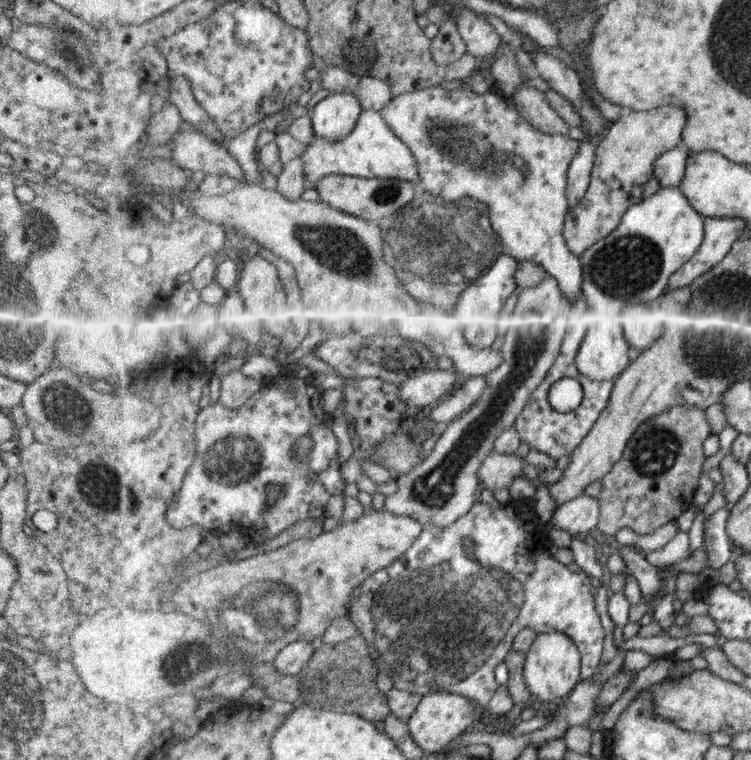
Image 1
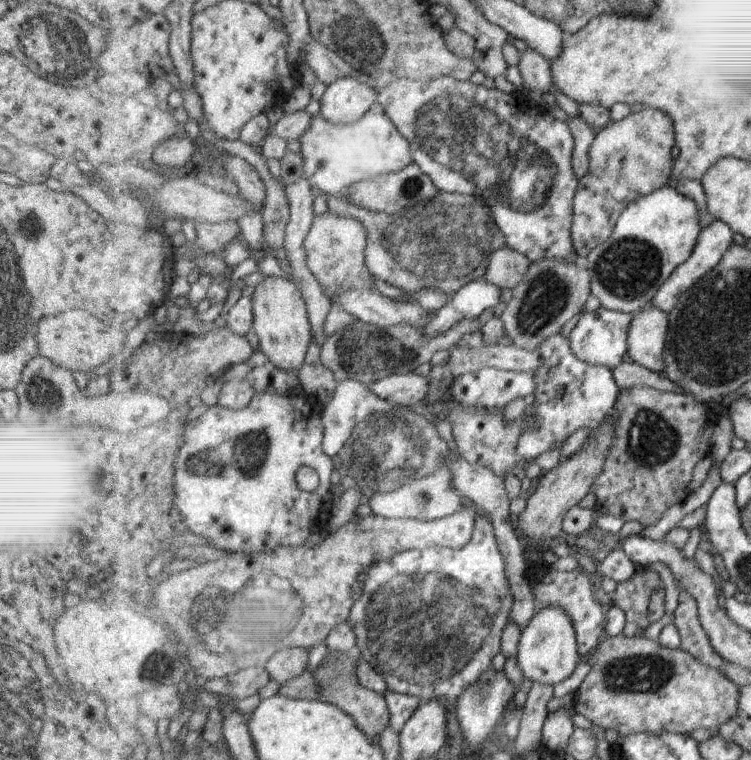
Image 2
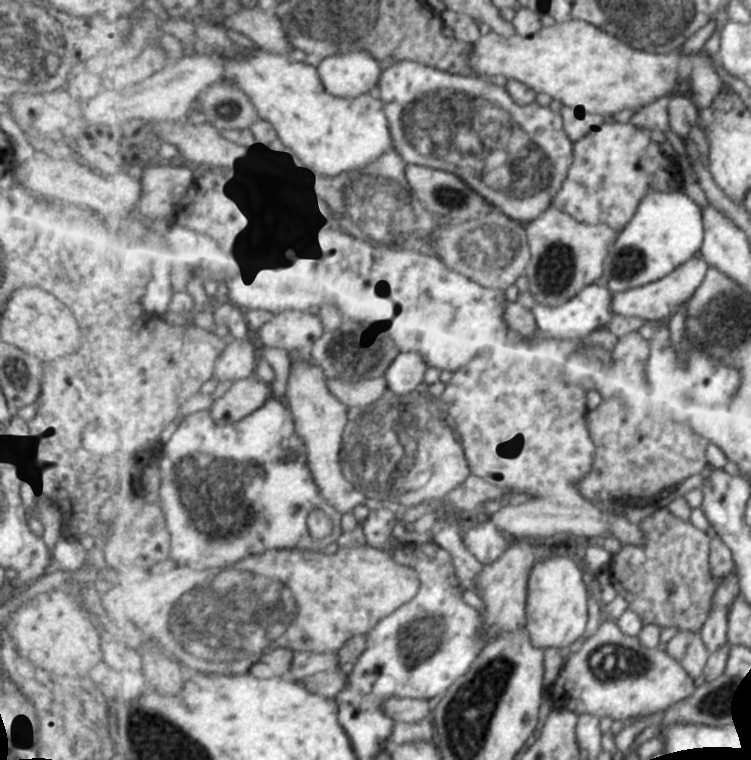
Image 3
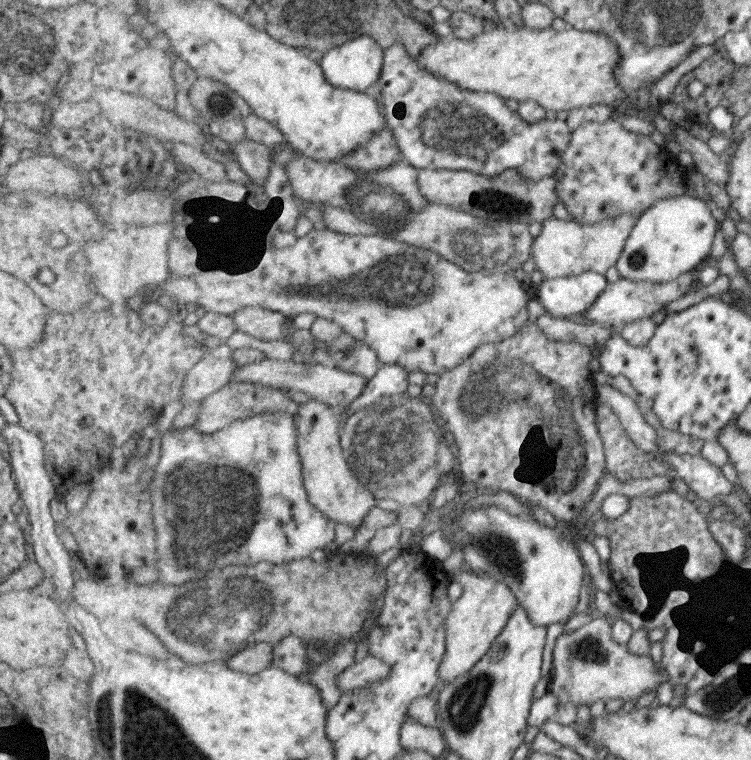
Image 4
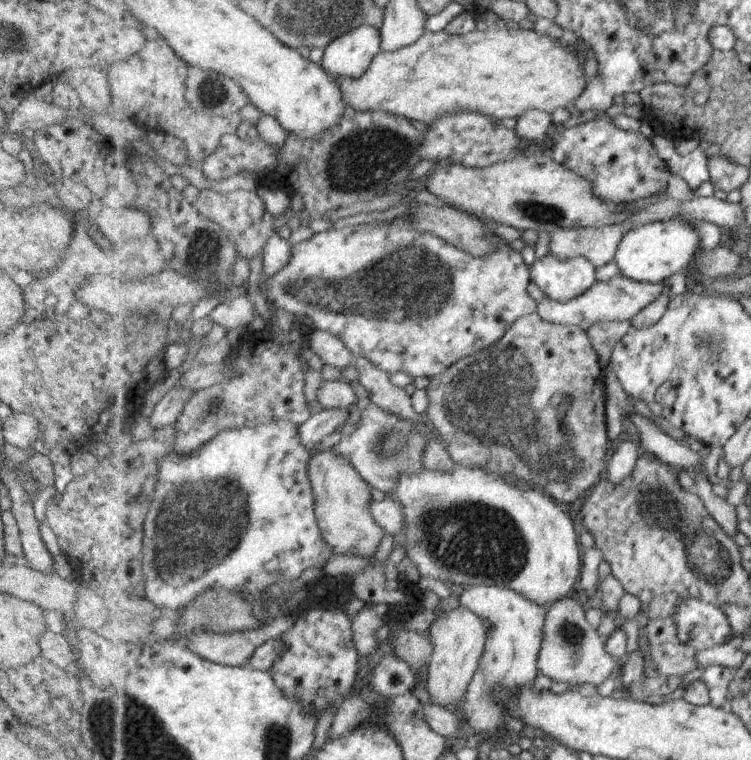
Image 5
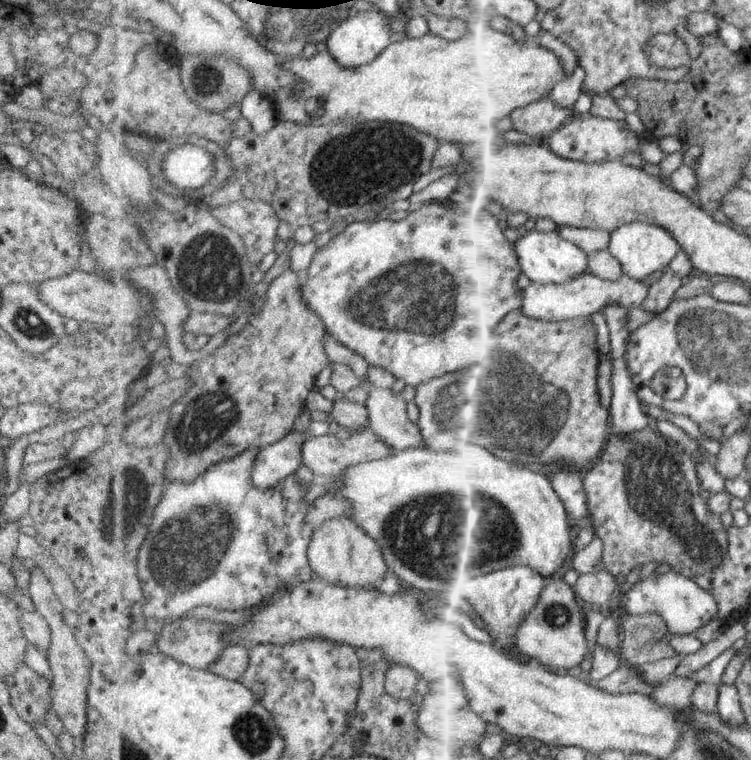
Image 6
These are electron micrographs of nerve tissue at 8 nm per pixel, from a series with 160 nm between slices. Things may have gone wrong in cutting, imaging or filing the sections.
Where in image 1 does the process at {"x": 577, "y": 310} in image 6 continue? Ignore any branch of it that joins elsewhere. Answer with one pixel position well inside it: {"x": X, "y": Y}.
{"x": 721, "y": 234}

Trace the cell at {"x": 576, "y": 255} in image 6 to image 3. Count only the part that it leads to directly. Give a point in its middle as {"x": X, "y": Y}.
{"x": 592, "y": 310}

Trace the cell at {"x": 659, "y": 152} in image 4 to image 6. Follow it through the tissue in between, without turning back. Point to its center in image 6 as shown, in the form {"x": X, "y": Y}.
{"x": 587, "y": 139}

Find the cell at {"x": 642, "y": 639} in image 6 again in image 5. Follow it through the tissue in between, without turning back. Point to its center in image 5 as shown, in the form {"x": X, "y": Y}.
{"x": 671, "y": 659}

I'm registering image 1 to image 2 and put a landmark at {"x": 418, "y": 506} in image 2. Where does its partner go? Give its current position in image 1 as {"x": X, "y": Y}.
{"x": 423, "y": 506}

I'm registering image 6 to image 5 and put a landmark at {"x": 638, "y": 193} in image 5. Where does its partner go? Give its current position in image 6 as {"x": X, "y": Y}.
{"x": 638, "y": 188}

